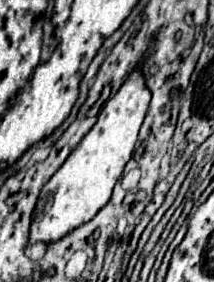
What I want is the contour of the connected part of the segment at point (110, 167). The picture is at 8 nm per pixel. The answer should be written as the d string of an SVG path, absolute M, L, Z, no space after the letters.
M134 70L126 84L118 90L118 94L114 94L106 102L96 126L84 136L84 140L72 150L60 170L42 188L32 214L28 246L34 246L38 242L52 244L62 240L74 228L92 220L108 204L112 188L120 180L124 166L134 152L134 144L148 110L148 102L150 94L148 90L144 90L144 82L140 82L140 74L136 74Z

